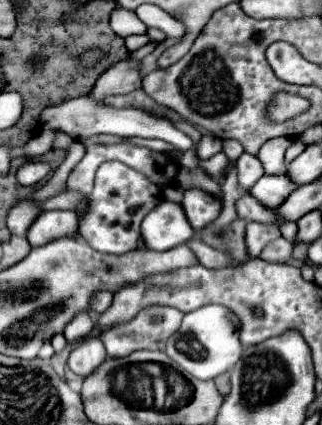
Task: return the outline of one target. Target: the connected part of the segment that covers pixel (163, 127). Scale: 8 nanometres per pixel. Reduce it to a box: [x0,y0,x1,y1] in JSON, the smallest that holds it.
[41,95,193,151]

